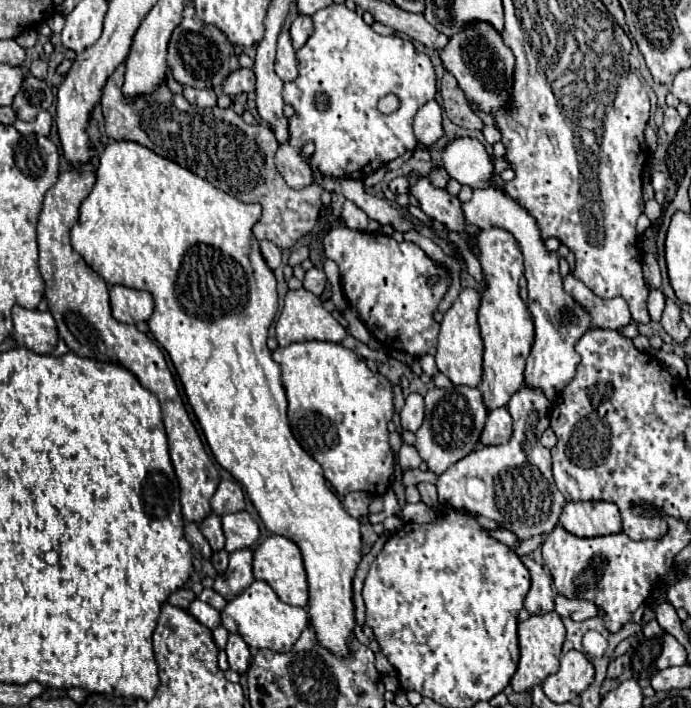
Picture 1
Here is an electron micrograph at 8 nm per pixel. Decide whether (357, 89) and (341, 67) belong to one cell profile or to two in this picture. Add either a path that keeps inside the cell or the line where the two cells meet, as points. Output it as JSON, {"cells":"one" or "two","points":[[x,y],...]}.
{"cells":"one","points":[[354,86],[351,72]]}

